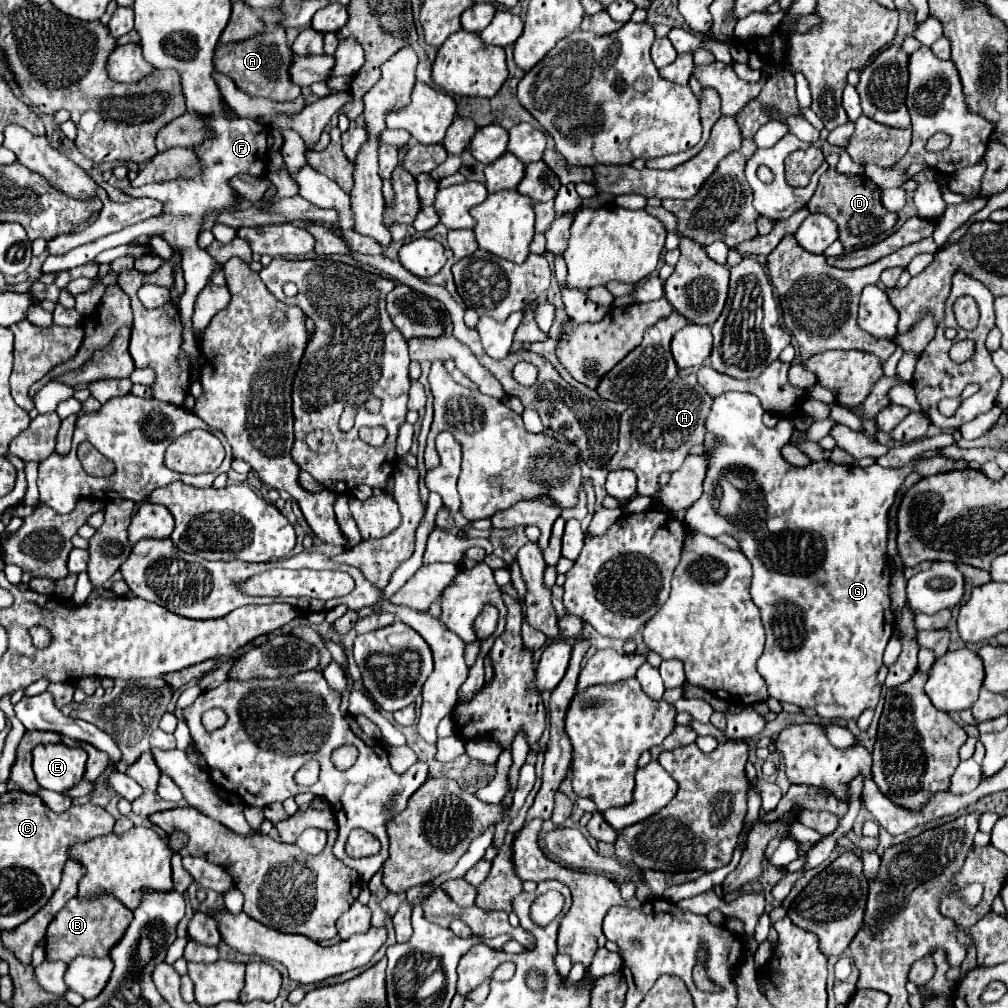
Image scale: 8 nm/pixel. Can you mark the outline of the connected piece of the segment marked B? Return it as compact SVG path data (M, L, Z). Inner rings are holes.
M97 897L95 901L89 899L71 899L51 921L47 927L47 945L45 945L45 957L49 961L65 961L71 963L75 957L107 957L109 951L119 943L119 937L127 931L127 925L131 923L131 911L119 903L115 897Z

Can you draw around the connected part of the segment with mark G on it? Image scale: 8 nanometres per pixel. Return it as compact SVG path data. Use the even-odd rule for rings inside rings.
M729 391L713 401L705 429L715 435L715 445L703 451L707 457L703 495L685 509L685 523L707 537L723 533L735 537L745 557L753 563L751 595L761 609L767 631L765 651L757 661L757 669L767 683L769 697L803 709L813 707L817 715L827 721L857 719L863 709L875 707L879 701L881 687L877 683L877 671L883 665L883 651L895 625L895 617L889 609L889 507L915 465L923 459L939 457L941 449L925 451L899 469L885 469L877 463L871 467L837 465L833 461L793 467L781 455L782 447L790 441L795 429L792 419L780 417L773 429L767 429L761 421L761 413L765 411L759 399L749 393ZM723 479L743 491L741 503L731 509L721 507L723 487L719 481Z

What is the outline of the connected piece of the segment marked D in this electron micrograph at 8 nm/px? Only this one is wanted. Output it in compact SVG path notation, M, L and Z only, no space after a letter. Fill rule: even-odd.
M835 169L821 175L819 187L817 187L815 195L809 199L807 209L811 213L825 213L827 217L831 217L837 223L839 241L843 243L845 251L873 245L875 241L879 241L879 237L883 237L887 231L891 231L899 221L897 213L891 213L883 207L881 189L871 179L867 179L865 175L835 173Z

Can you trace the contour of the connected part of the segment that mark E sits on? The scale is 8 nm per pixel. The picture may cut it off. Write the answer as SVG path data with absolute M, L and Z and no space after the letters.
M49 743L49 745L37 745L33 749L33 771L35 771L37 783L41 787L57 791L57 793L71 789L73 785L77 785L83 779L85 761L87 761L87 753L81 747L67 747L63 743Z

